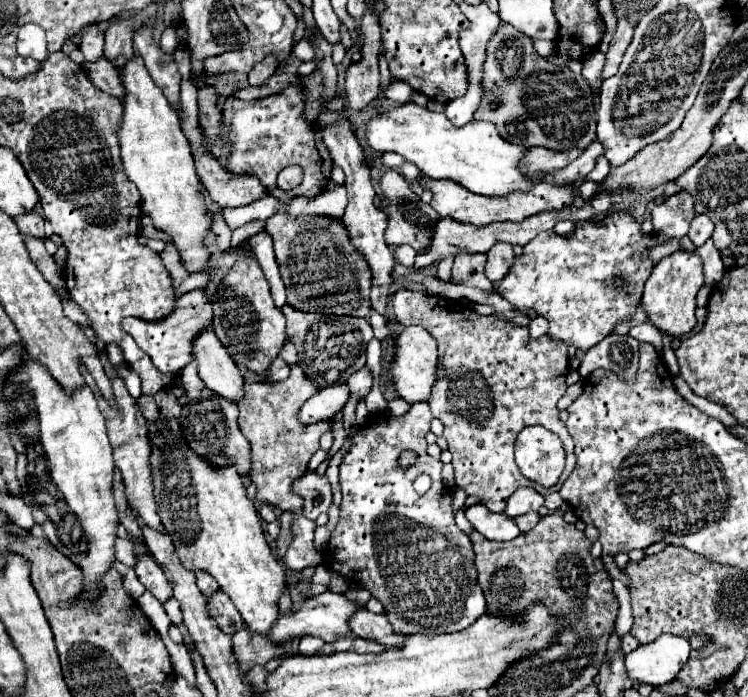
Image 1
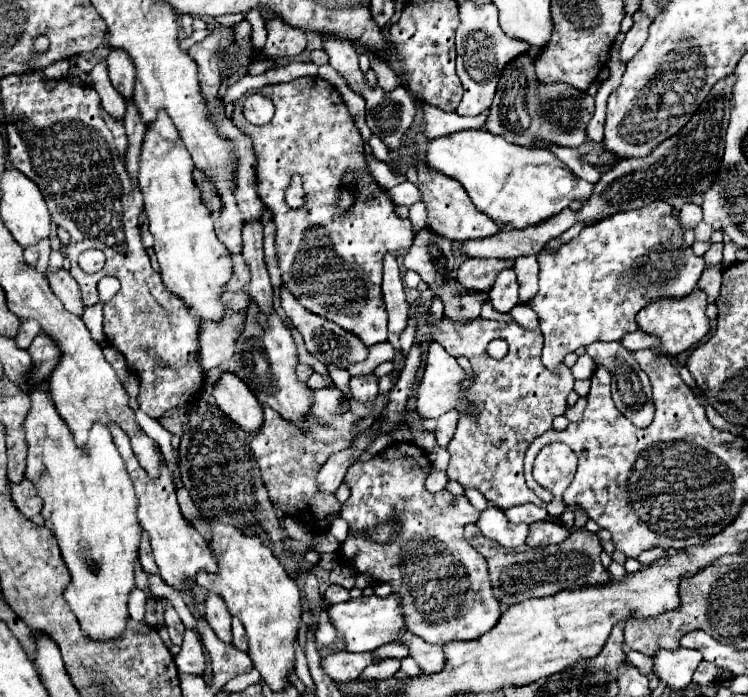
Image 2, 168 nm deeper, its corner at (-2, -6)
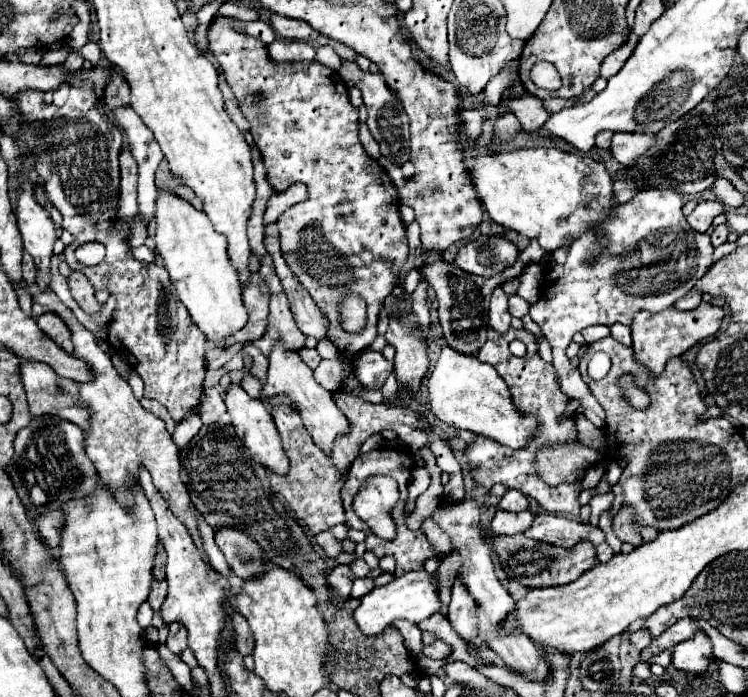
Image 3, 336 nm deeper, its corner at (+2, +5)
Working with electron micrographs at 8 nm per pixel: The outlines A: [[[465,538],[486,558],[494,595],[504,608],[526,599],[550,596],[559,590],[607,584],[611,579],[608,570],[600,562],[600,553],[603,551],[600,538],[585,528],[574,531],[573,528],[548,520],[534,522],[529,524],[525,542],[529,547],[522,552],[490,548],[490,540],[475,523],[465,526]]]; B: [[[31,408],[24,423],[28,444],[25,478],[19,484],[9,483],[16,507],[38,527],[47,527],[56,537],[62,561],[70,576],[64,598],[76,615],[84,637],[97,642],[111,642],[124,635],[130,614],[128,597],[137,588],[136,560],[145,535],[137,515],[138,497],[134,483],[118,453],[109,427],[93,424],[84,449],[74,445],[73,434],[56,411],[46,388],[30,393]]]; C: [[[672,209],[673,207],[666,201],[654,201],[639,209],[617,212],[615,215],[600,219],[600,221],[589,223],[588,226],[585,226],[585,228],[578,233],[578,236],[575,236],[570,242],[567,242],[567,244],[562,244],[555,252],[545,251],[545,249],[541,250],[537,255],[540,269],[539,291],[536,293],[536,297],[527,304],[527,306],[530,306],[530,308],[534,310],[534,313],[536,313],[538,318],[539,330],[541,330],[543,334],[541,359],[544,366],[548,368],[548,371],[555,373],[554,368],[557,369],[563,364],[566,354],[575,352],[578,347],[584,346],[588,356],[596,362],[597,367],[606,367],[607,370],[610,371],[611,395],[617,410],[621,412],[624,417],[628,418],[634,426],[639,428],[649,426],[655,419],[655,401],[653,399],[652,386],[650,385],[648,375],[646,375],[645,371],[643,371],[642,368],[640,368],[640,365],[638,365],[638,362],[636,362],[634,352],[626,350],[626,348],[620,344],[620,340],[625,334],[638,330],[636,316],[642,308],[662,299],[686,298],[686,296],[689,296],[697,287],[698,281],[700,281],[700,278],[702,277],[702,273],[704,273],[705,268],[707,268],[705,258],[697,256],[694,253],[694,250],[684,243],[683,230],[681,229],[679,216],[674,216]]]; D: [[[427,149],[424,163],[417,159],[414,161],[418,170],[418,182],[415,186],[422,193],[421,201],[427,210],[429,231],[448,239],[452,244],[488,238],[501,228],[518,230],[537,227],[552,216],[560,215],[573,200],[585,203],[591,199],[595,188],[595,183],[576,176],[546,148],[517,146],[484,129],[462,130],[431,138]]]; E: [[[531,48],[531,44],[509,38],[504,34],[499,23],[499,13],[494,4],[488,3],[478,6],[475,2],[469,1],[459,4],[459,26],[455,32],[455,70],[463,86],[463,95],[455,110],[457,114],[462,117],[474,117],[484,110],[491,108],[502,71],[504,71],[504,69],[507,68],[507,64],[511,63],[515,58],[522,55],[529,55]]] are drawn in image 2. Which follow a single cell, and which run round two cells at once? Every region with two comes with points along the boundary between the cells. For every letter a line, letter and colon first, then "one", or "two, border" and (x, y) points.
A: two, border (571, 529), (567, 537), (560, 543), (529, 547)
B: two, border (25, 478), (34, 486), (37, 496), (42, 502), (40, 512), (45, 526)
C: two, border (619, 341), (596, 340), (584, 346)
D: two, border (424, 163), (430, 168), (441, 171), (453, 178), (463, 188), (472, 204), (501, 227)
E: one

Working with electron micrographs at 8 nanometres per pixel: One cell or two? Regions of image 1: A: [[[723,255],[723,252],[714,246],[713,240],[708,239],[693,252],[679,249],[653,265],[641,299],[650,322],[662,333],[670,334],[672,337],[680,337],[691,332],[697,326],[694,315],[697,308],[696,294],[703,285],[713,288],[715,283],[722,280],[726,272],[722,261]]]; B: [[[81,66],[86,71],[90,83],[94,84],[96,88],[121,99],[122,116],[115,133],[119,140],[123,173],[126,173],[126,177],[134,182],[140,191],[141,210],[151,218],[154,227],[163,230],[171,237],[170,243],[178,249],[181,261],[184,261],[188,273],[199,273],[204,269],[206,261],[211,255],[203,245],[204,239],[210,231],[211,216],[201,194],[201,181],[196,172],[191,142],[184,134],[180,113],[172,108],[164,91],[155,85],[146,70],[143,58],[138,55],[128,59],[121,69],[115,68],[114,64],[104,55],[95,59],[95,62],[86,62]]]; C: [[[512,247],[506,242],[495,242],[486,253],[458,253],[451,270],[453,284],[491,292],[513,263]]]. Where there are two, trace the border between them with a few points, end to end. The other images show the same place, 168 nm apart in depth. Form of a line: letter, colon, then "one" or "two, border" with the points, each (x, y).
A: two, border (695, 251), (702, 262), (704, 284)
B: two, border (119, 69), (118, 77), (122, 87), (121, 99)
C: two, border (485, 253), (484, 273), (494, 286)

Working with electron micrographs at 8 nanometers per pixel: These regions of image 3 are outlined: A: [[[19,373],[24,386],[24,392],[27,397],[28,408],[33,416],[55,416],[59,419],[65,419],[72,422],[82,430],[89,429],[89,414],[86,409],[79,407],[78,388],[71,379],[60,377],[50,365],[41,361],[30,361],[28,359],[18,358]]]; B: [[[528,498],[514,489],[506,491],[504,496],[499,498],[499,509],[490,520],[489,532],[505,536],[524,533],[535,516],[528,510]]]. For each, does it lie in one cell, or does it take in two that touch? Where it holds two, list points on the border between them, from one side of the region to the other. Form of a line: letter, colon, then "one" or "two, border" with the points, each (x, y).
A: one
B: two, border (499, 509), (502, 508), (510, 511), (527, 510)

